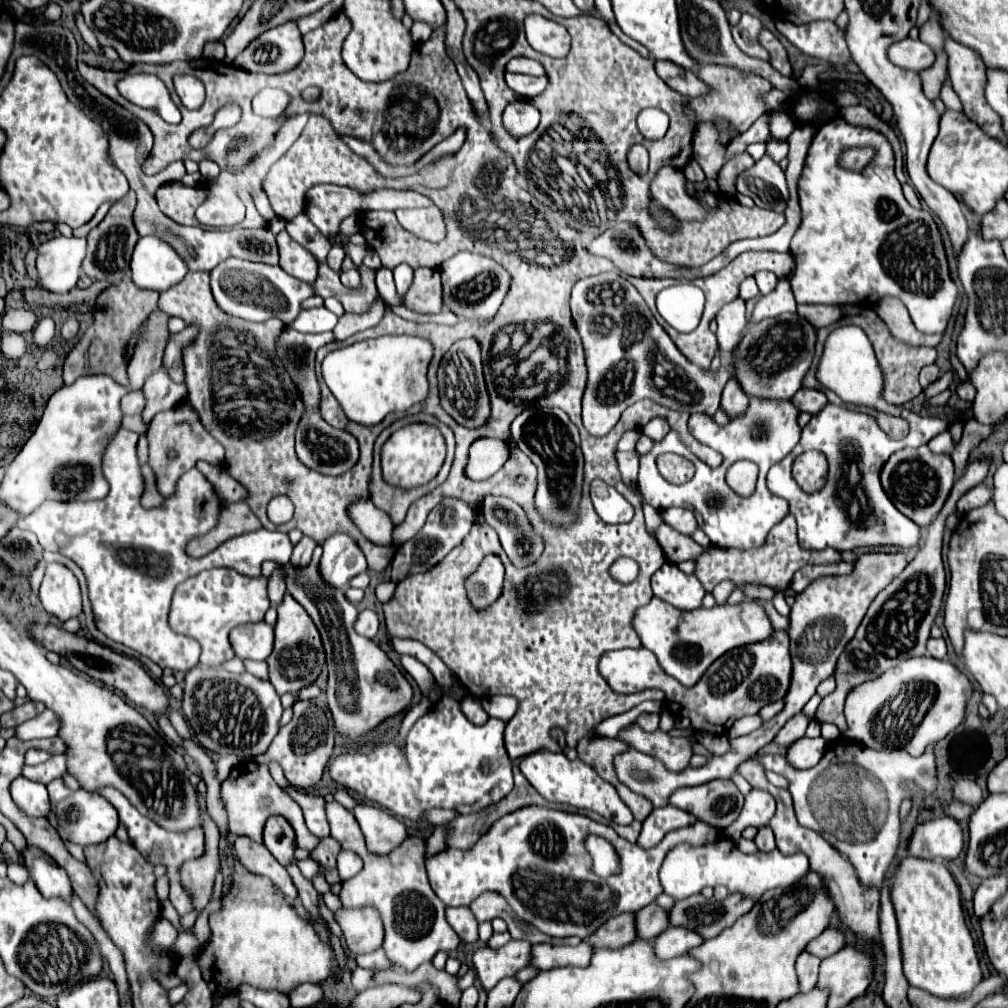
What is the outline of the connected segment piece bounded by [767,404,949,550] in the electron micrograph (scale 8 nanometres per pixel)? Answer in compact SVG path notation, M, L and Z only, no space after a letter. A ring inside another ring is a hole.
M827 404L803 428L801 440L793 448L793 452L787 454L775 466L771 466L767 474L767 488L775 496L789 500L791 514L797 520L797 534L799 534L801 548L853 550L859 546L877 546L877 544L897 544L903 548L911 548L919 542L921 528L915 522L907 520L893 506L893 502L887 498L887 494L881 488L879 472L893 452L903 450L903 448L919 448L921 444L927 444L937 434L945 432L949 424L943 418L919 416L905 408L903 408L903 418L909 422L909 434L907 438L895 442L895 440L889 440L887 434L883 434L883 430L877 426L877 422L871 416L845 410L835 404ZM805 450L819 450L829 460L827 484L817 494L805 494L797 484L793 484L793 476L789 474L793 460ZM857 494L865 496L865 502L867 502L865 510L863 506L859 508Z

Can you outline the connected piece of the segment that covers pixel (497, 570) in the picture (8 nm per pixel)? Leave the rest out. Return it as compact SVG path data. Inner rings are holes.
M499 560L483 562L475 574L467 578L467 594L475 608L487 608L501 594L503 564Z

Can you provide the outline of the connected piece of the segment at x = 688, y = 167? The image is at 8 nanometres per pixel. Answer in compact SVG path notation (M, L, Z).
M693 158L685 164L683 174L685 174L685 178L687 178L687 180L691 180L691 182L699 182L699 180L706 179L702 168L697 164L697 162L695 162L695 160L693 160Z

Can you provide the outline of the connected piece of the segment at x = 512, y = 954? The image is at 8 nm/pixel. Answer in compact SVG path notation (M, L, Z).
M511 940L497 950L488 946L478 949L472 963L481 982L481 988L489 992L501 978L515 976L531 960L532 944L528 941Z

